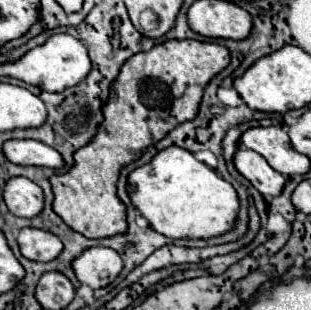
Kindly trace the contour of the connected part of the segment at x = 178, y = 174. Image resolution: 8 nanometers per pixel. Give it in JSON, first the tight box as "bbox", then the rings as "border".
{"bbox":[129,148,239,238],"border":[[[165,148],[149,164],[129,174],[129,196],[151,228],[169,238],[213,238],[235,228],[239,196],[235,188],[185,148]]]}

